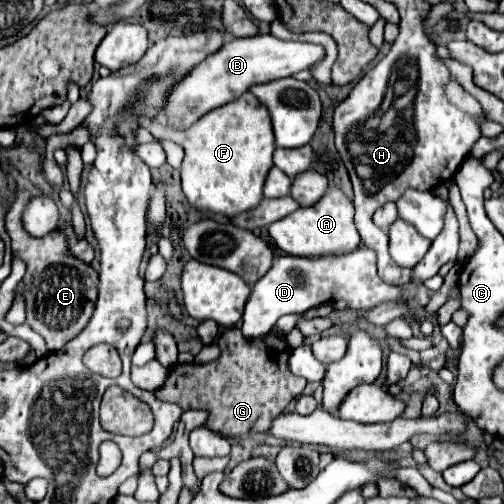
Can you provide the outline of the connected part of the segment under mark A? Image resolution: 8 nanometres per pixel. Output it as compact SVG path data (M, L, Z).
M330 186L326 194L308 208L298 208L290 216L270 224L268 232L276 246L292 256L306 256L306 258L318 258L318 256L340 256L356 250L360 246L360 234L352 222L354 218L354 206L352 200L340 192L338 188Z

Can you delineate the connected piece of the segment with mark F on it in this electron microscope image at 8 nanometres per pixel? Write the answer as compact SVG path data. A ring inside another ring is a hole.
M246 92L238 100L210 110L186 132L172 132L168 138L186 152L182 162L182 190L194 208L232 218L260 204L276 144L270 114L254 94Z

